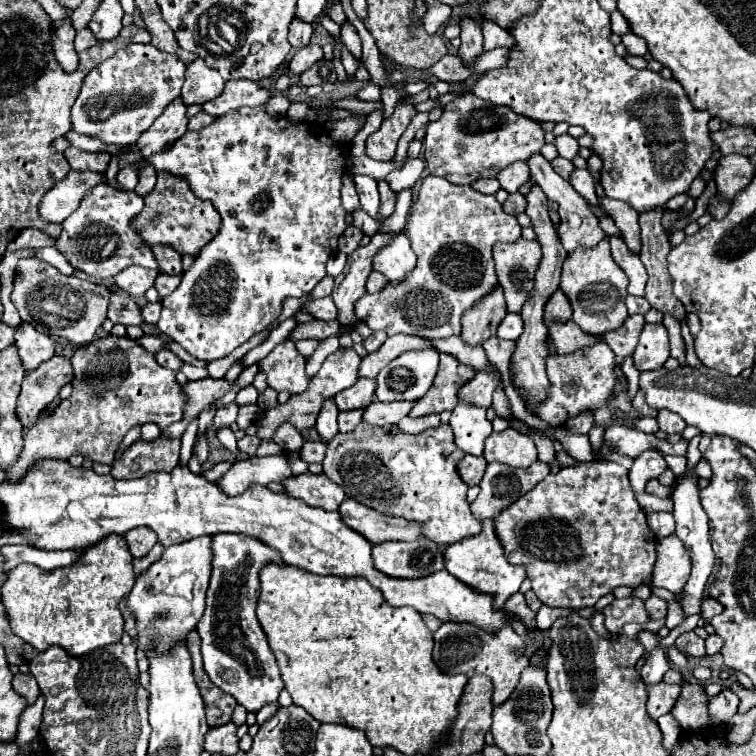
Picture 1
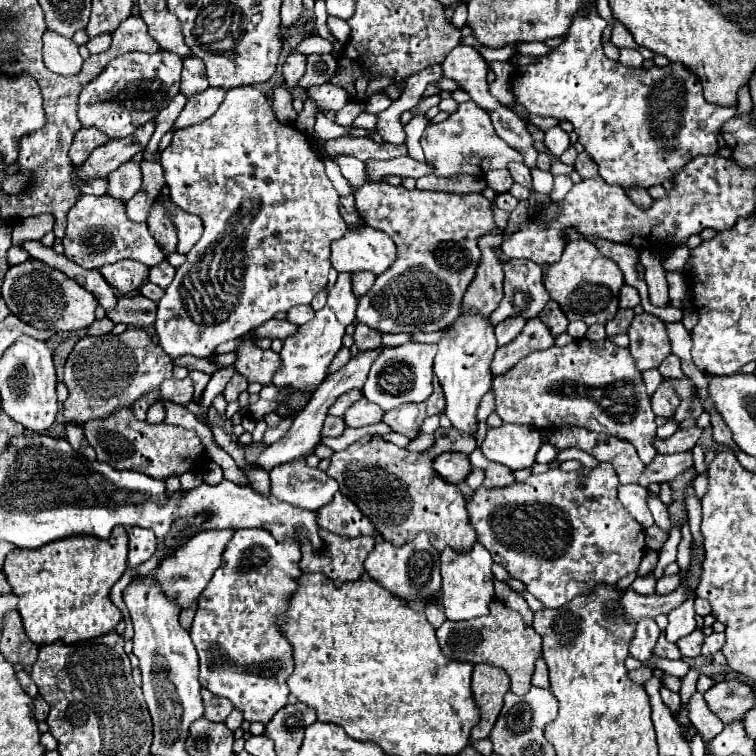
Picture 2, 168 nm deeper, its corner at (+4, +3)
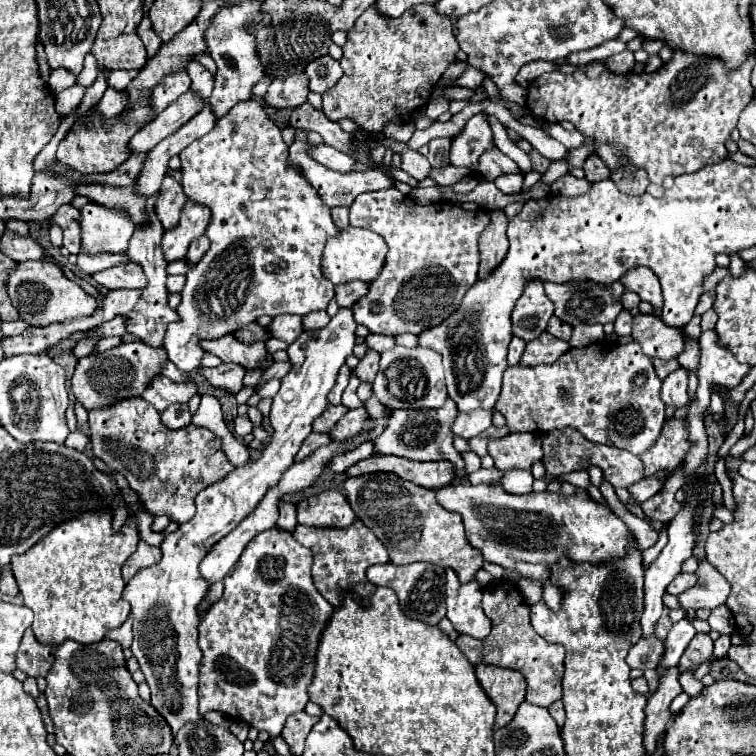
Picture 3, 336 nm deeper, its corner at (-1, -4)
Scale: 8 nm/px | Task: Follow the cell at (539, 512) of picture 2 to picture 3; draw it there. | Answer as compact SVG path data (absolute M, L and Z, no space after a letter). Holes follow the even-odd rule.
M453 483L437 489L435 499L443 509L461 515L467 541L483 553L485 561L537 579L543 587L543 599L553 611L561 607L563 595L549 581L549 563L557 563L561 555L569 555L577 563L609 563L623 557L629 547L627 525L611 509L587 497L583 489L573 497L547 491L519 497L505 493L499 485Z

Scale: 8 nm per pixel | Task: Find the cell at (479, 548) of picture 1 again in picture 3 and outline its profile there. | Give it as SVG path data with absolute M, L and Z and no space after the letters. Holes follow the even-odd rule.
M447 569L447 619L453 623L455 631L461 635L469 635L475 639L485 639L491 631L491 621L485 617L483 609L481 609L481 585L477 581L469 581L465 585L459 583L457 575L453 569Z

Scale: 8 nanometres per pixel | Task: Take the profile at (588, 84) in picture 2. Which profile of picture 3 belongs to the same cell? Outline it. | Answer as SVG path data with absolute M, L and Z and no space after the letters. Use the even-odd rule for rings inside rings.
M675 51L673 57L655 73L615 75L603 63L593 61L571 75L553 71L537 77L527 89L527 107L541 121L571 121L583 135L599 145L597 155L609 169L621 167L619 161L627 157L633 165L643 167L649 173L651 183L661 183L667 175L693 173L705 165L721 163L727 157L725 141L735 129L739 113L753 99L753 87L749 83L753 65L755 57L751 55L741 67L737 67L737 71L725 71L725 65L719 59Z

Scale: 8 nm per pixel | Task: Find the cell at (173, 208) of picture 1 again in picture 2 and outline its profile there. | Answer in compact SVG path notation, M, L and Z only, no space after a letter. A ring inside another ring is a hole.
M160 194L156 198L154 204L162 204L170 216L172 216L172 222L176 226L176 234L178 234L178 252L180 254L188 254L190 248L200 240L202 236L202 230L204 230L204 224L198 216L192 216L188 212L180 212L180 208L176 208L164 194Z

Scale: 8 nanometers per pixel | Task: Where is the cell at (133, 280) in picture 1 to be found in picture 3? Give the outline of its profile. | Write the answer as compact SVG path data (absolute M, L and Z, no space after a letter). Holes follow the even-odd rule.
M133 261L93 273L93 279L107 289L143 289L147 285L147 277L141 271L141 265Z

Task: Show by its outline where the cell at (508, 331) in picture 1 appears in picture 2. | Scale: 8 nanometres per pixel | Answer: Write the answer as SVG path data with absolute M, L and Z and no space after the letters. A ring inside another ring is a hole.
M512 316L512 318L502 320L500 324L496 324L494 334L496 334L498 346L504 346L504 344L512 342L520 334L520 330L524 328L524 324L526 324L526 320L520 320L518 316Z

